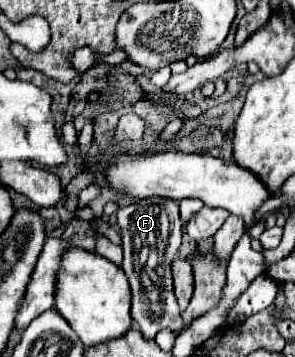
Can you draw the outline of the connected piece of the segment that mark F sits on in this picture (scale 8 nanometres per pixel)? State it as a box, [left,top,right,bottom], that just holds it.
[118,198,184,338]

